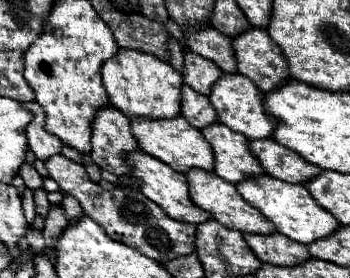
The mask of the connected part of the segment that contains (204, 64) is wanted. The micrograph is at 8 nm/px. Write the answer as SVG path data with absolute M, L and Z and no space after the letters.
M192 51L184 55L184 83L190 85L194 91L210 95L210 89L220 75L222 69L218 69L218 65L212 63L210 59L204 59Z

